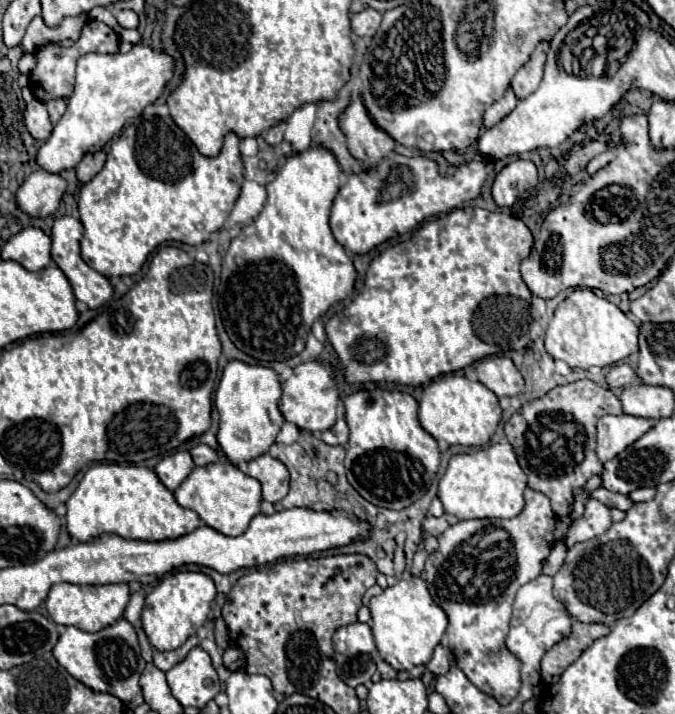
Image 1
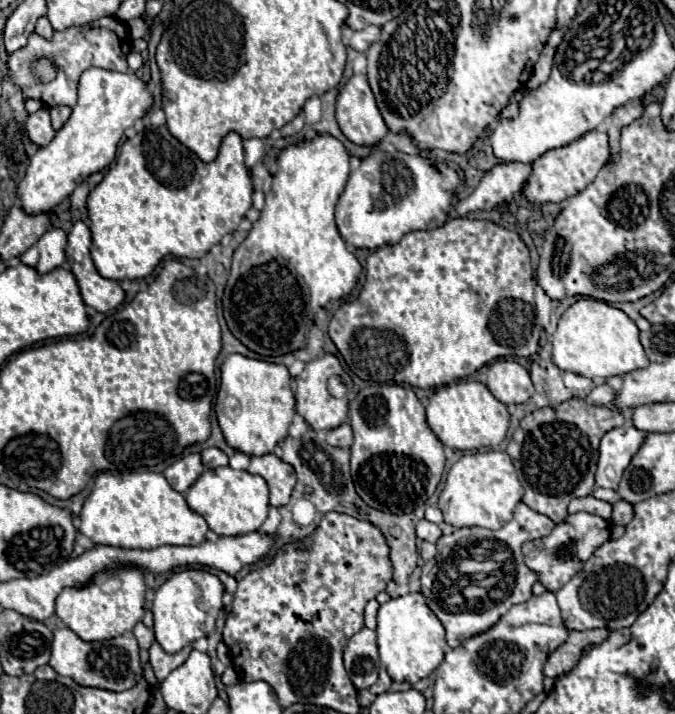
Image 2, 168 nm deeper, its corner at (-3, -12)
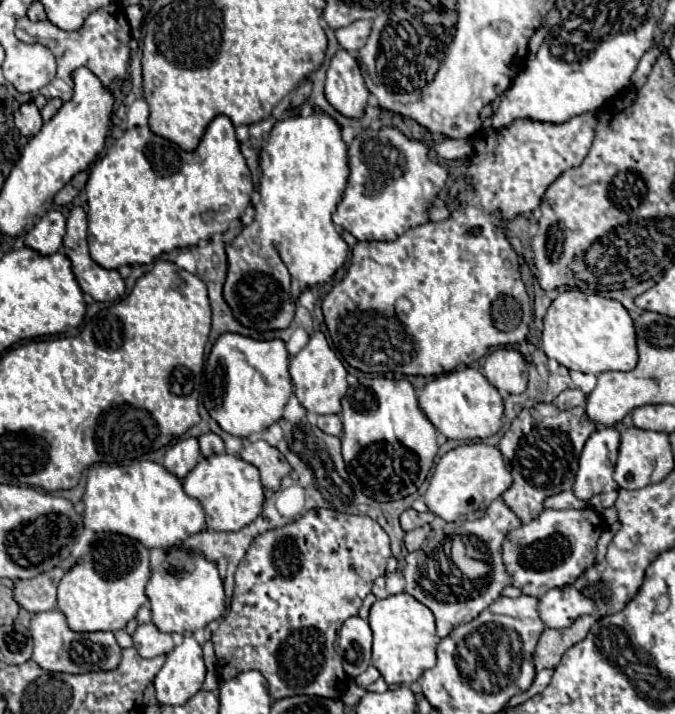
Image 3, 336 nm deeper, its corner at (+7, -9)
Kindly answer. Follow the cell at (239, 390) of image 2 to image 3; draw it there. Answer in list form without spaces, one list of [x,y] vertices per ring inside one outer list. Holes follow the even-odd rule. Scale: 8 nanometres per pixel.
[[[221,333],[205,363],[205,409],[223,431],[249,437],[283,417],[283,407],[293,395],[293,381],[287,371],[289,353],[281,339],[253,339],[239,333]]]

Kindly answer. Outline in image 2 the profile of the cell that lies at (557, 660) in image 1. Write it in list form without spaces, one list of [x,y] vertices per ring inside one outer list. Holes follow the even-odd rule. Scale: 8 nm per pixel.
[[[595,628],[595,630],[587,630],[587,632],[569,632],[567,642],[549,654],[543,674],[549,678],[559,678],[559,676],[571,672],[577,666],[583,650],[591,644],[605,642],[607,636],[609,636],[607,628]]]

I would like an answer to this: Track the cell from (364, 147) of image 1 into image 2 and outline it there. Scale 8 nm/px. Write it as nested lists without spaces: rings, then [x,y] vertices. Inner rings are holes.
[[[351,76],[337,96],[337,124],[357,146],[379,144],[389,128],[385,126],[365,76]]]

